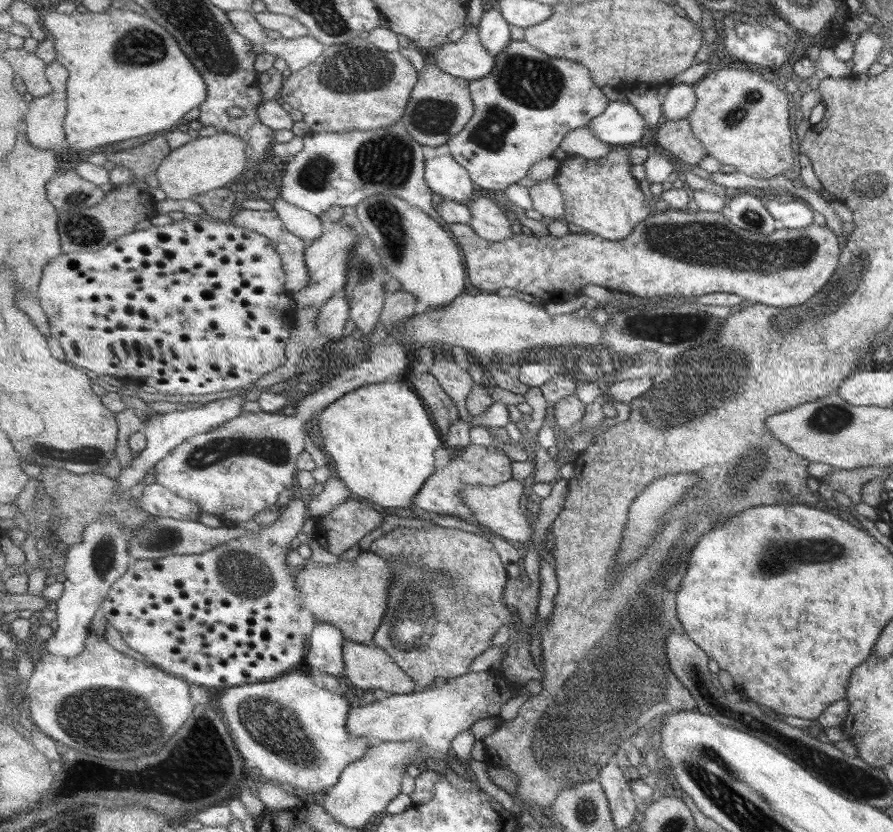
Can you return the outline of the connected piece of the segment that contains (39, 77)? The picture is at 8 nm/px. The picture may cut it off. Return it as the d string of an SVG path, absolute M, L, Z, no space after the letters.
M21 48L6 50L1 55L10 61L14 72L25 81L28 92L33 97L42 97L54 91L54 86L47 78L48 64L36 52Z

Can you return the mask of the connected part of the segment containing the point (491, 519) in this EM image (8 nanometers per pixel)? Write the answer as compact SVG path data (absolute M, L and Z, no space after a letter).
M514 478L497 486L467 485L460 496L463 496L463 503L472 510L476 524L488 527L493 534L508 542L522 542L527 546L530 545L531 536L533 536L532 525L529 524L523 506L521 506L527 485L529 485L528 482Z

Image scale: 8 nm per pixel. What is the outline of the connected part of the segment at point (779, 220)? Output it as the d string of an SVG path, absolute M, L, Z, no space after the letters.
M783 196L765 200L767 213L783 230L801 230L812 224L812 210L801 203L801 200Z

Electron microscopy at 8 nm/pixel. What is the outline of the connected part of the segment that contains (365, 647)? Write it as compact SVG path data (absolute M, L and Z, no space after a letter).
M345 639L344 649L344 673L348 680L357 688L393 693L395 695L408 695L415 690L416 682L393 660L393 657L384 648L375 644L358 643Z

